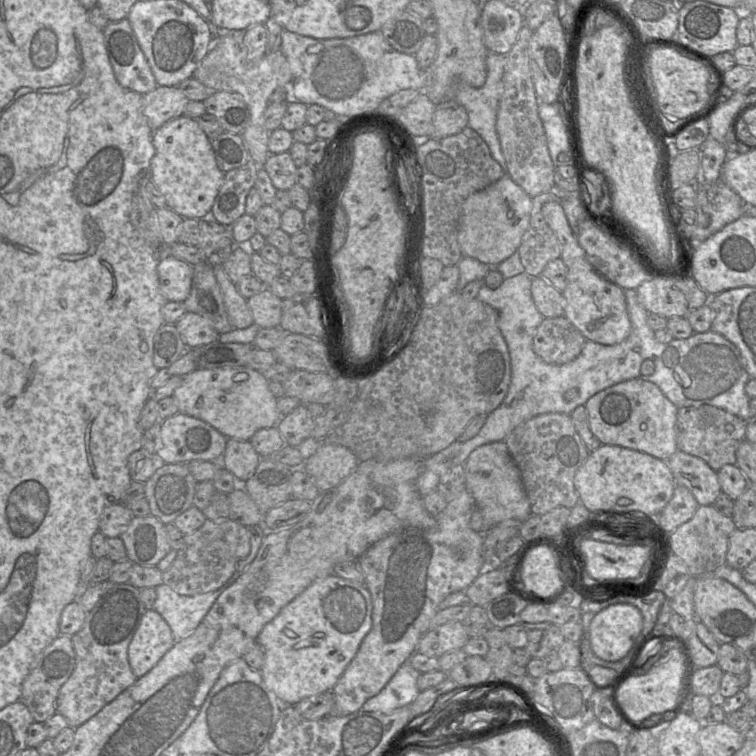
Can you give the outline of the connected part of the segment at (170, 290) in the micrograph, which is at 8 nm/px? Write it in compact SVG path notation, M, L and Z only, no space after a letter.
M166 254L157 266L160 291L168 301L185 301L190 293L193 275L192 265L169 254Z

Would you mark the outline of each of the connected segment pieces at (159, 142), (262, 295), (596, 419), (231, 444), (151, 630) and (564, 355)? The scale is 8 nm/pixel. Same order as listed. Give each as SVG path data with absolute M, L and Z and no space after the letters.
M185 115L169 120L154 131L153 145L151 181L165 197L166 207L183 219L209 217L225 173L217 166L211 140L197 121Z
M264 287L247 299L253 321L260 328L277 327L282 318L282 300Z
M635 378L610 386L593 395L585 404L592 433L606 445L638 450L667 461L677 448L678 407L661 389L644 378Z
M227 439L220 466L229 471L241 484L254 474L260 459L250 441Z
M154 608L147 609L128 646L128 660L137 678L151 670L174 645L170 626Z
M563 315L543 318L533 339L535 353L549 364L574 360L586 342L582 333Z

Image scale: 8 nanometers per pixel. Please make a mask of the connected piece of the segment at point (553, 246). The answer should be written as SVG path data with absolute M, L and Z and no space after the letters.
M556 188L532 198L529 227L517 250L525 273L531 278L541 276L546 264L561 256L559 241L542 215L542 206L548 201L560 202L562 197Z

